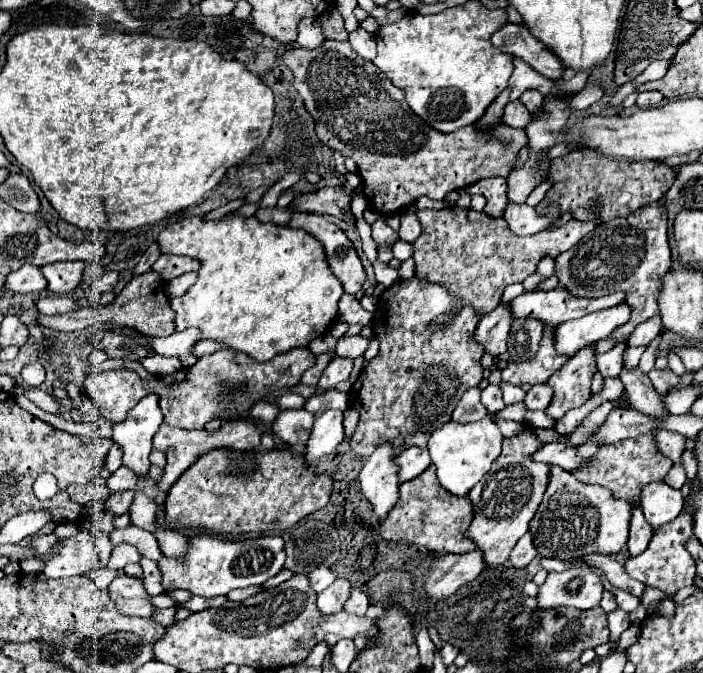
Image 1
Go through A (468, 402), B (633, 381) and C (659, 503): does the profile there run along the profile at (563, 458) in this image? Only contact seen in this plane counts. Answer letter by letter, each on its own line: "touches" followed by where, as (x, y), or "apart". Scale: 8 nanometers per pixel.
A: apart
B: apart
C: apart

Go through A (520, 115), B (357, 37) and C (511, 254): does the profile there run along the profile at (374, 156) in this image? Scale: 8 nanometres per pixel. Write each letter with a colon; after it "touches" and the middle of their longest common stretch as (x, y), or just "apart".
A: touches (512, 127)
B: touches (357, 52)
C: touches (405, 207)

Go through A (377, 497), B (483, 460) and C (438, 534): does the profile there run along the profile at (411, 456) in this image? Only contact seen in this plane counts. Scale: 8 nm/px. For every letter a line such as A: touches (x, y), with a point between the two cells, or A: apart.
A: touches (397, 470)
B: touches (429, 454)
C: touches (415, 476)

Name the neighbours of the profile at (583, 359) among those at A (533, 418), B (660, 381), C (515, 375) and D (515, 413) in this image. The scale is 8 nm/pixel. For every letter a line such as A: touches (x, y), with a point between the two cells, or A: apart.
A: touches (549, 417)
B: apart
C: touches (555, 370)
D: apart

